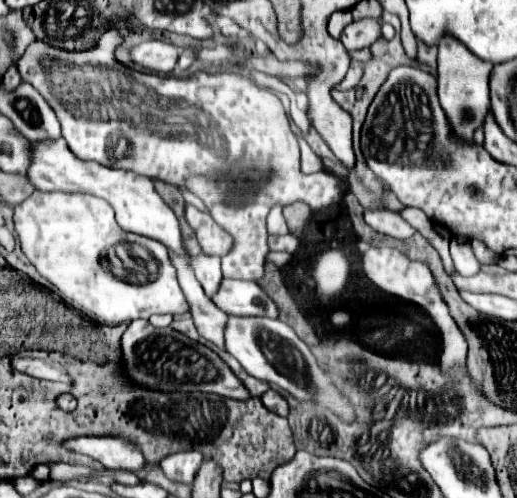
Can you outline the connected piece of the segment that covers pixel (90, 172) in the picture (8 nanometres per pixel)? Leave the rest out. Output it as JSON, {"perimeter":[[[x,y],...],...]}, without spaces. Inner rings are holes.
{"perimeter":[[[63,139],[59,141],[41,141],[33,145],[33,163],[29,169],[29,179],[39,191],[67,191],[67,193],[87,193],[101,197],[111,203],[115,209],[117,223],[131,233],[139,233],[143,237],[151,237],[159,243],[163,243],[167,249],[171,249],[175,255],[183,255],[187,263],[191,265],[191,255],[185,249],[181,227],[167,203],[161,199],[161,195],[155,191],[155,183],[149,177],[135,175],[131,171],[121,169],[109,169],[95,161],[81,161],[77,159],[67,143]]]}

